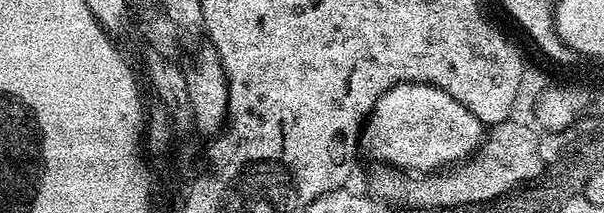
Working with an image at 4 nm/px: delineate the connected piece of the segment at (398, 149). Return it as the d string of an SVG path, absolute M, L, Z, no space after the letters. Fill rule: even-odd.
M398 84L379 98L366 117L361 147L377 163L407 174L433 174L469 160L484 143L484 126L452 94L431 84Z

